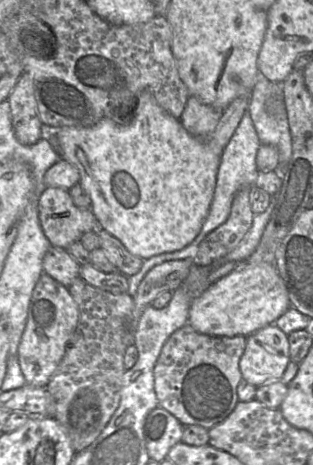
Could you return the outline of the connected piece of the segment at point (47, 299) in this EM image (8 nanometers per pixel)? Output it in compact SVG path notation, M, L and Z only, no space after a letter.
M43 273L37 282L29 305L28 318L18 358L26 385L46 387L60 364L79 321L78 305L68 287Z

